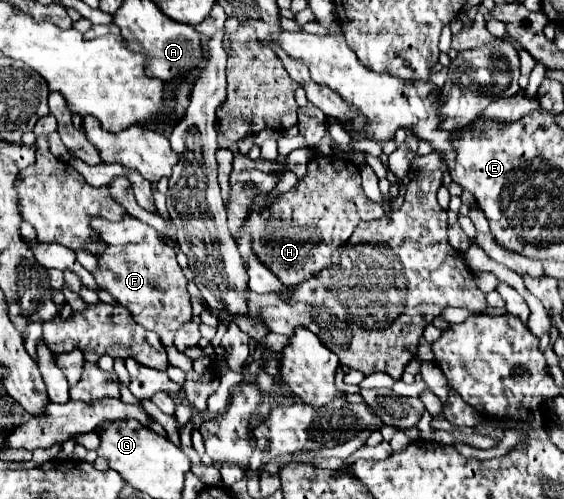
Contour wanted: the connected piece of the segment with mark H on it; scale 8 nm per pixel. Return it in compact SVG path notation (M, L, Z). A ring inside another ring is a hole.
M315 155L307 163L305 177L301 177L291 191L281 193L271 203L271 205L283 205L283 209L279 209L279 215L259 213L259 203L267 203L271 193L257 191L255 183L247 183L247 189L255 191L253 203L249 207L249 217L251 219L267 217L265 237L251 237L251 249L257 255L257 259L273 275L277 275L283 285L289 285L289 287L295 287L315 277L315 273L323 271L325 267L329 267L331 255L347 243L347 239L351 237L359 221L379 219L385 213L379 205L371 203L365 197L361 189L359 165L355 165L349 159L341 159L337 155ZM343 167L345 167L345 173L335 173L335 169L343 171Z

